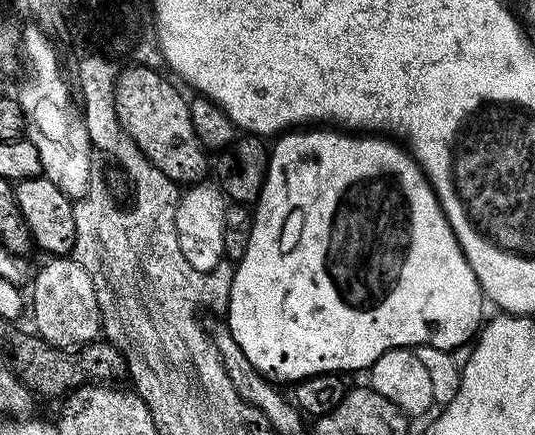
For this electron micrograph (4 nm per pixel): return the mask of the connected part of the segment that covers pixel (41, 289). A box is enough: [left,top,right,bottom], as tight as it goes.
[31,257,101,351]

